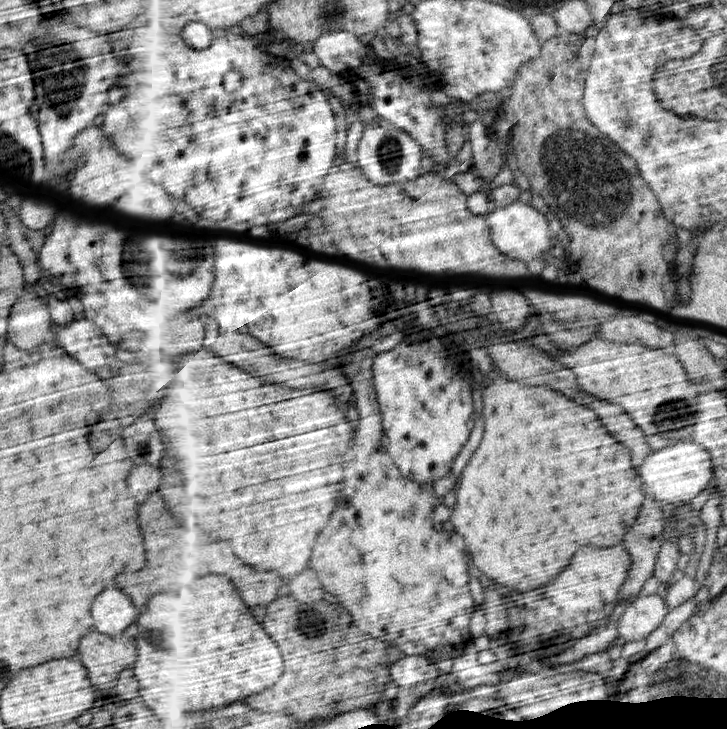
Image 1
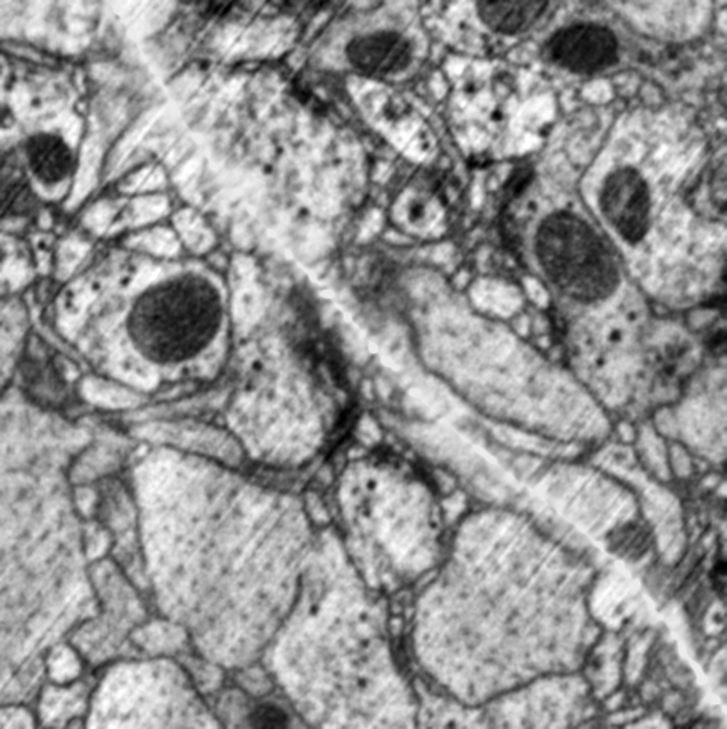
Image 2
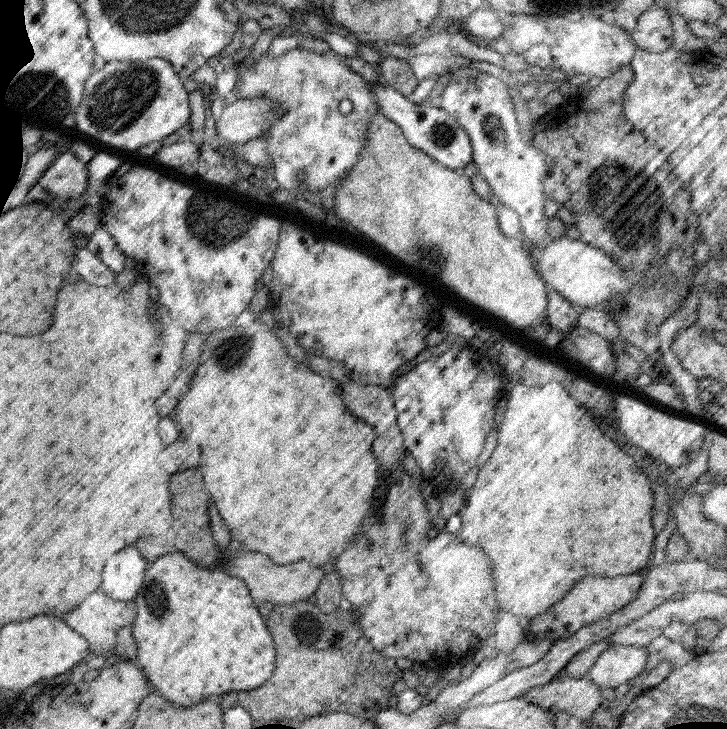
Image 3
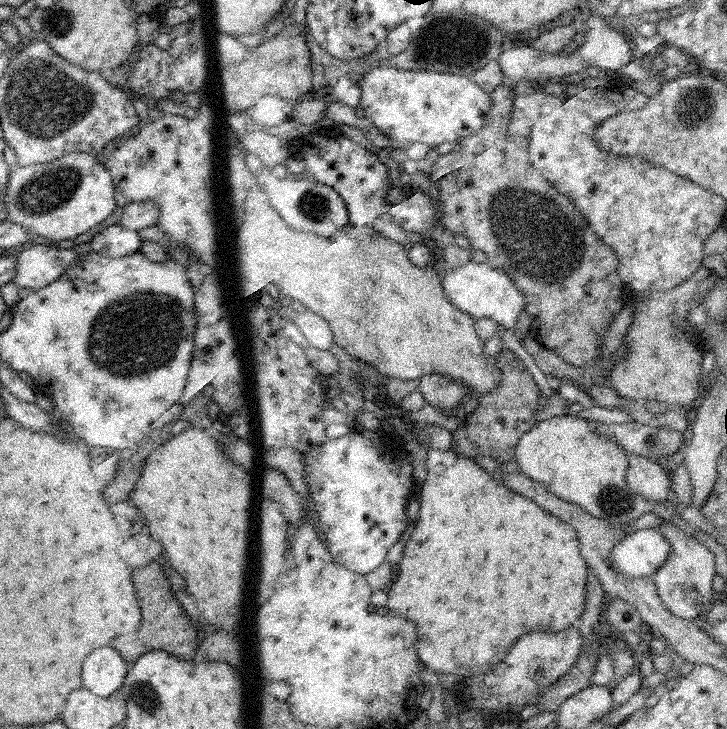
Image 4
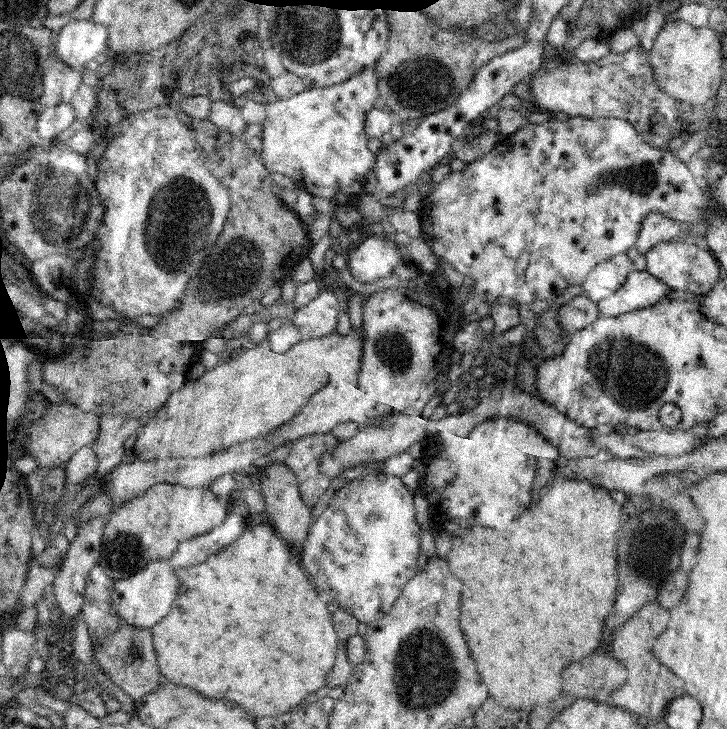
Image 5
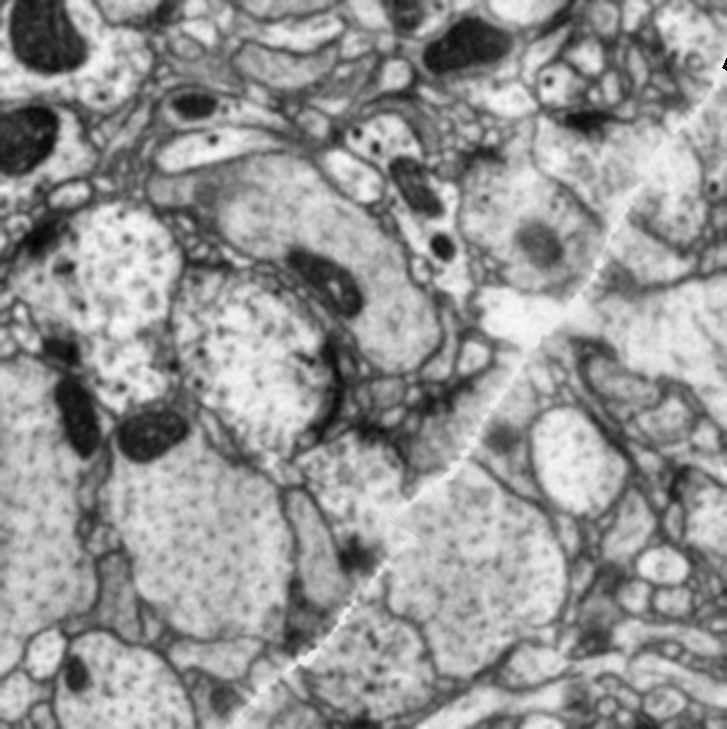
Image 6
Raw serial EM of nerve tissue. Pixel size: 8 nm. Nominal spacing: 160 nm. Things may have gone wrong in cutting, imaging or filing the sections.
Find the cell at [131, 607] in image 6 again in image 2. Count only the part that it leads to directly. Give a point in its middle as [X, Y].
[102, 641]

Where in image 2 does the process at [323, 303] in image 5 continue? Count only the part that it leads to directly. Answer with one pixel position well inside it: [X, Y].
[500, 298]

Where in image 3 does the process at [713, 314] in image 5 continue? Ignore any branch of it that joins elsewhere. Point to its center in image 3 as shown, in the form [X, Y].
[67, 178]

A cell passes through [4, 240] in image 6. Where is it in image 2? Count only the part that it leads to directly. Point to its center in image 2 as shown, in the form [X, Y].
[159, 240]

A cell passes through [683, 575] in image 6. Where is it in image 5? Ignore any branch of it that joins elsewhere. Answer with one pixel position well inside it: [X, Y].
[141, 599]

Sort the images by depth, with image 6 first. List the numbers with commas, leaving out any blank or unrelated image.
6, 3, 4, 1, 2, 5

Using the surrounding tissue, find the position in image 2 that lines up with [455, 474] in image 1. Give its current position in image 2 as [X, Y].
[420, 585]

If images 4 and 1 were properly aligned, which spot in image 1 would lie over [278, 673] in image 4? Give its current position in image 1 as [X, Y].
[354, 585]

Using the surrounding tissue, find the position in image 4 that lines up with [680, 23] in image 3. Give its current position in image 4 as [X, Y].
[552, 79]

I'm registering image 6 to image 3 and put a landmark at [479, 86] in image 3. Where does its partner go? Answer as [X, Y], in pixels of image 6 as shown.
[382, 131]

